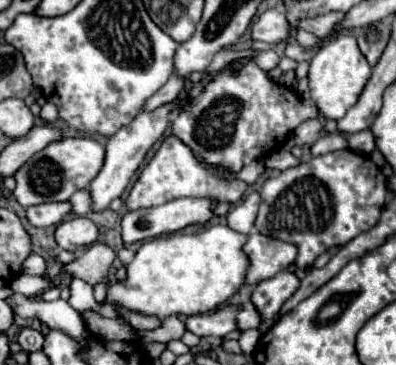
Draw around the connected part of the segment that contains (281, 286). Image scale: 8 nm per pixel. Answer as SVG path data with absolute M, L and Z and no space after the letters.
M281 271L271 279L261 281L253 291L253 305L257 307L261 321L271 325L275 313L281 309L281 305L299 289L299 279L293 271Z

